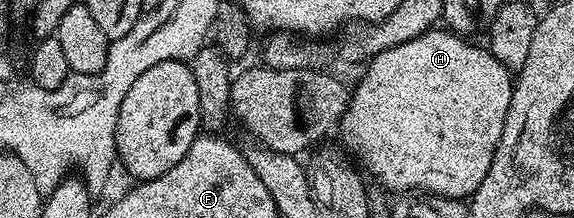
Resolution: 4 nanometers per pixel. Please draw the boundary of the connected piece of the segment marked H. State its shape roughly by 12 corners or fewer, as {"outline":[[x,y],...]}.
{"outline":[[430,29],[368,60],[344,150],[381,187],[464,200],[515,79]]}

